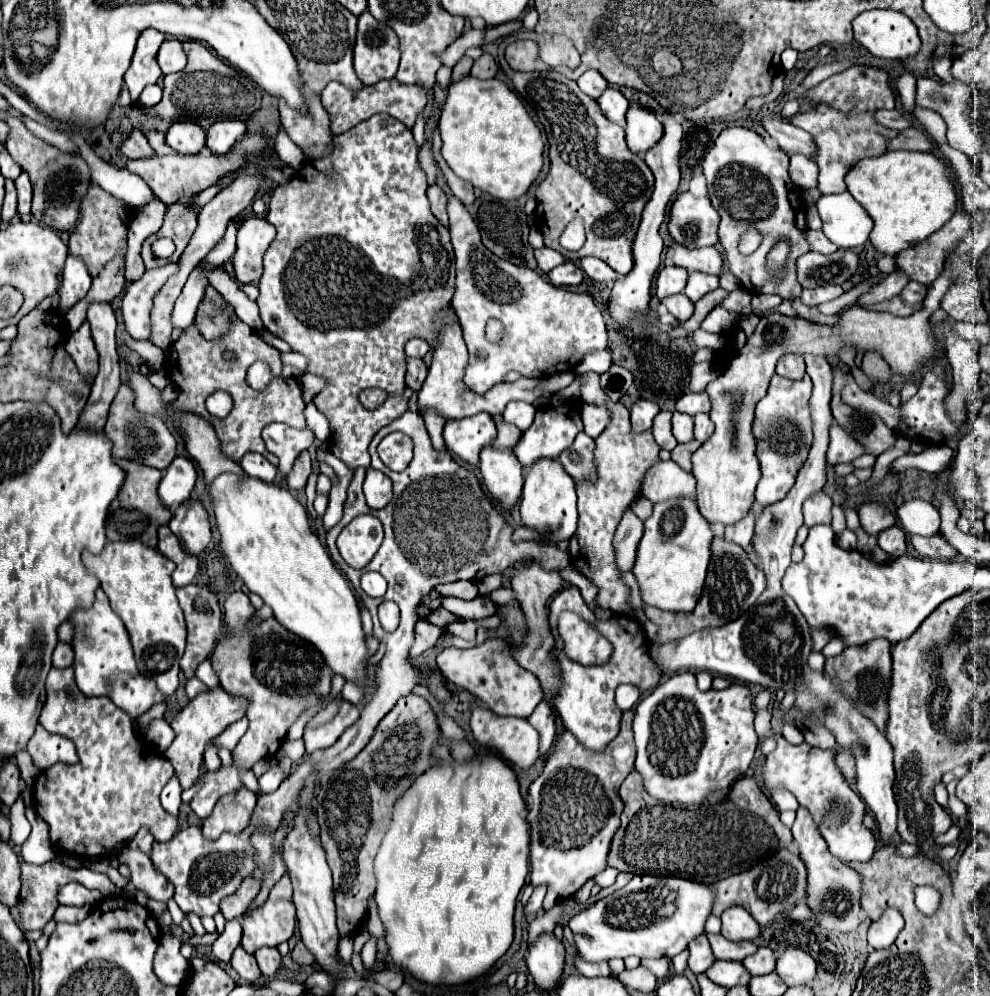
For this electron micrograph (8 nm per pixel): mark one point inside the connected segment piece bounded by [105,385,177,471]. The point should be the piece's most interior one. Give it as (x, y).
(143, 438)

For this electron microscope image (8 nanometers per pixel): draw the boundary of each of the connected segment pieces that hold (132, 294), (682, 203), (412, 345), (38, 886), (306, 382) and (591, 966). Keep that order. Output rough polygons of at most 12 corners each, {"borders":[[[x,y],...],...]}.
{"borders":[[[177,263],[145,271],[122,299],[125,327],[149,341],[153,295]],[[681,193],[669,233],[685,247],[717,243],[719,213],[707,197]],[[411,339],[405,345],[407,357],[423,357],[429,343],[423,339]],[[59,861],[21,863],[23,929],[43,929],[57,889],[77,881],[103,897],[121,895],[105,875]],[[305,373],[299,377],[303,399],[309,403],[327,387],[321,375]],[[575,959],[575,967],[581,975],[607,977],[609,965],[601,963],[585,963]]]}

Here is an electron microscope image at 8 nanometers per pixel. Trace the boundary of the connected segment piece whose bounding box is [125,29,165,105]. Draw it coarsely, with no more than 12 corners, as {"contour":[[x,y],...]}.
{"contour":[[145,29],[125,73],[137,105],[141,91],[161,75],[157,51],[165,35]]}

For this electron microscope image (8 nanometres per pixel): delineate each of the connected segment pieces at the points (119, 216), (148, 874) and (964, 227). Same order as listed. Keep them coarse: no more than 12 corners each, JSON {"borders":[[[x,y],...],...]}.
{"borders":[[[99,185],[81,203],[69,253],[91,277],[125,257],[129,207]],[[123,849],[131,883],[149,899],[167,903],[173,885],[141,851]],[[967,211],[925,243],[895,257],[897,269],[911,281],[931,285],[933,263],[945,261],[973,227]]]}

